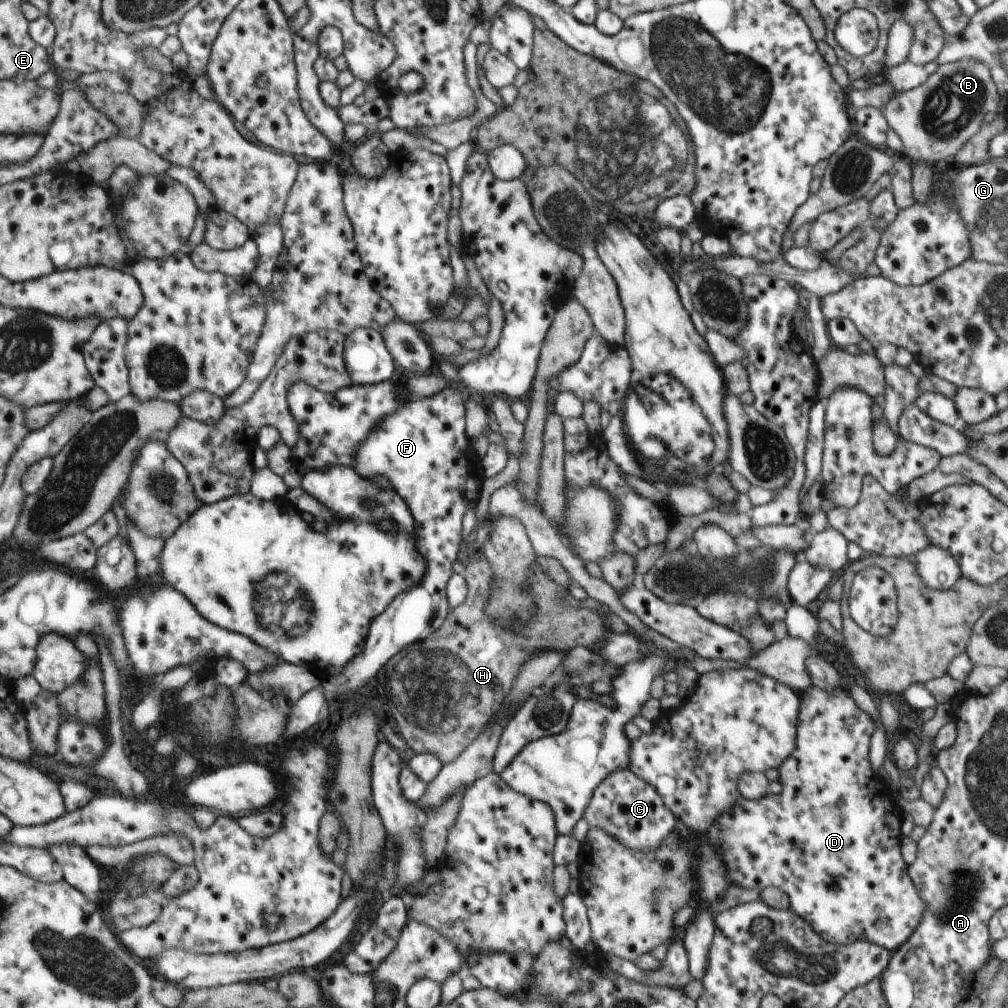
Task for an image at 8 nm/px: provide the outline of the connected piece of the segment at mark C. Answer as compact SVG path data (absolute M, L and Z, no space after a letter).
M629 768L616 770L600 782L582 817L589 823L589 829L603 829L633 850L657 849L668 836L669 830L675 826L674 814L664 805L661 794Z

